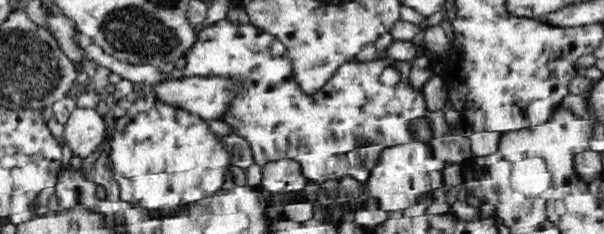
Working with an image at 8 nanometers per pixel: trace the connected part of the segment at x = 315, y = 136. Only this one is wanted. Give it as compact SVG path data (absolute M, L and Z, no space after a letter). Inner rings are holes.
M221 20L206 27L193 45L186 50L186 65L184 68L172 68L170 72L163 72L162 67L152 64L130 64L122 62L93 42L93 39L78 30L75 31L75 46L82 51L82 60L94 62L115 72L131 83L143 80L146 85L156 86L170 79L193 76L208 76L208 74L231 74L245 80L245 89L240 100L234 104L225 116L225 122L235 129L238 135L249 141L255 163L263 167L265 164L276 162L281 158L295 160L301 164L304 176L316 183L324 182L328 178L342 178L344 174L354 174L360 180L366 180L368 174L376 166L377 158L382 149L403 145L406 141L419 138L417 122L426 123L426 138L440 138L446 135L448 123L442 111L428 111L423 93L412 91L408 86L409 62L398 62L388 58L386 60L374 59L367 63L358 60L343 64L332 78L316 92L304 92L293 73L286 48L274 36L258 30L250 25L232 25ZM384 68L394 68L400 74L400 81L395 86L386 86L380 82L380 74ZM346 153L356 154L360 166L346 166Z

